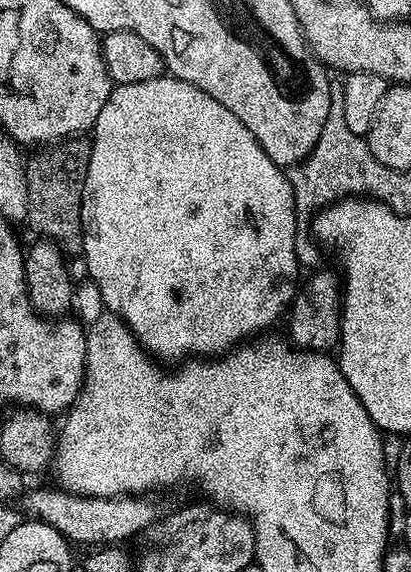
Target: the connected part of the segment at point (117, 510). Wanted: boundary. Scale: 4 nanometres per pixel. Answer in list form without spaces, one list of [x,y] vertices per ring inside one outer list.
[[[63,489],[32,491],[24,499],[24,507],[31,518],[58,529],[65,539],[92,545],[120,545],[138,531],[144,532],[157,522],[156,507],[144,495],[121,495],[114,499],[93,495],[72,495]]]

